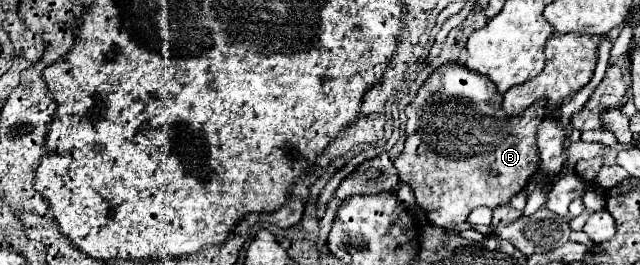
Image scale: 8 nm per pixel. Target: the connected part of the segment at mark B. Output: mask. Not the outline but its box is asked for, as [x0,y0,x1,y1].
[394,62,546,232]

